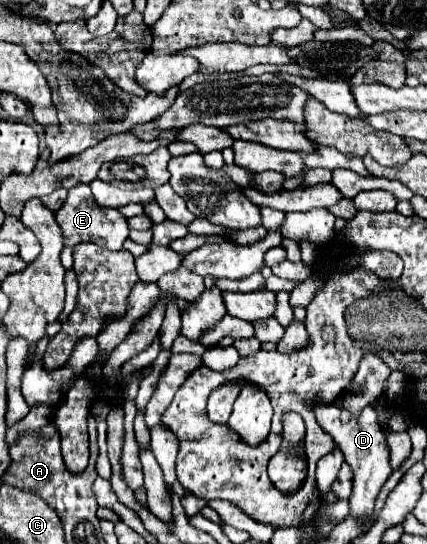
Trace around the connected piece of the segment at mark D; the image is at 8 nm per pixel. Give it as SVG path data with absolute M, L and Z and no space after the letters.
M322 404L316 410L316 420L322 426L324 432L328 432L334 438L334 444L342 450L346 462L350 464L354 472L354 488L350 496L350 514L352 516L364 516L372 514L374 510L374 500L382 488L382 484L388 480L392 474L390 470L390 454L386 446L386 432L378 422L378 414L372 408L362 410L358 420L350 422L340 422L340 408L334 404Z

